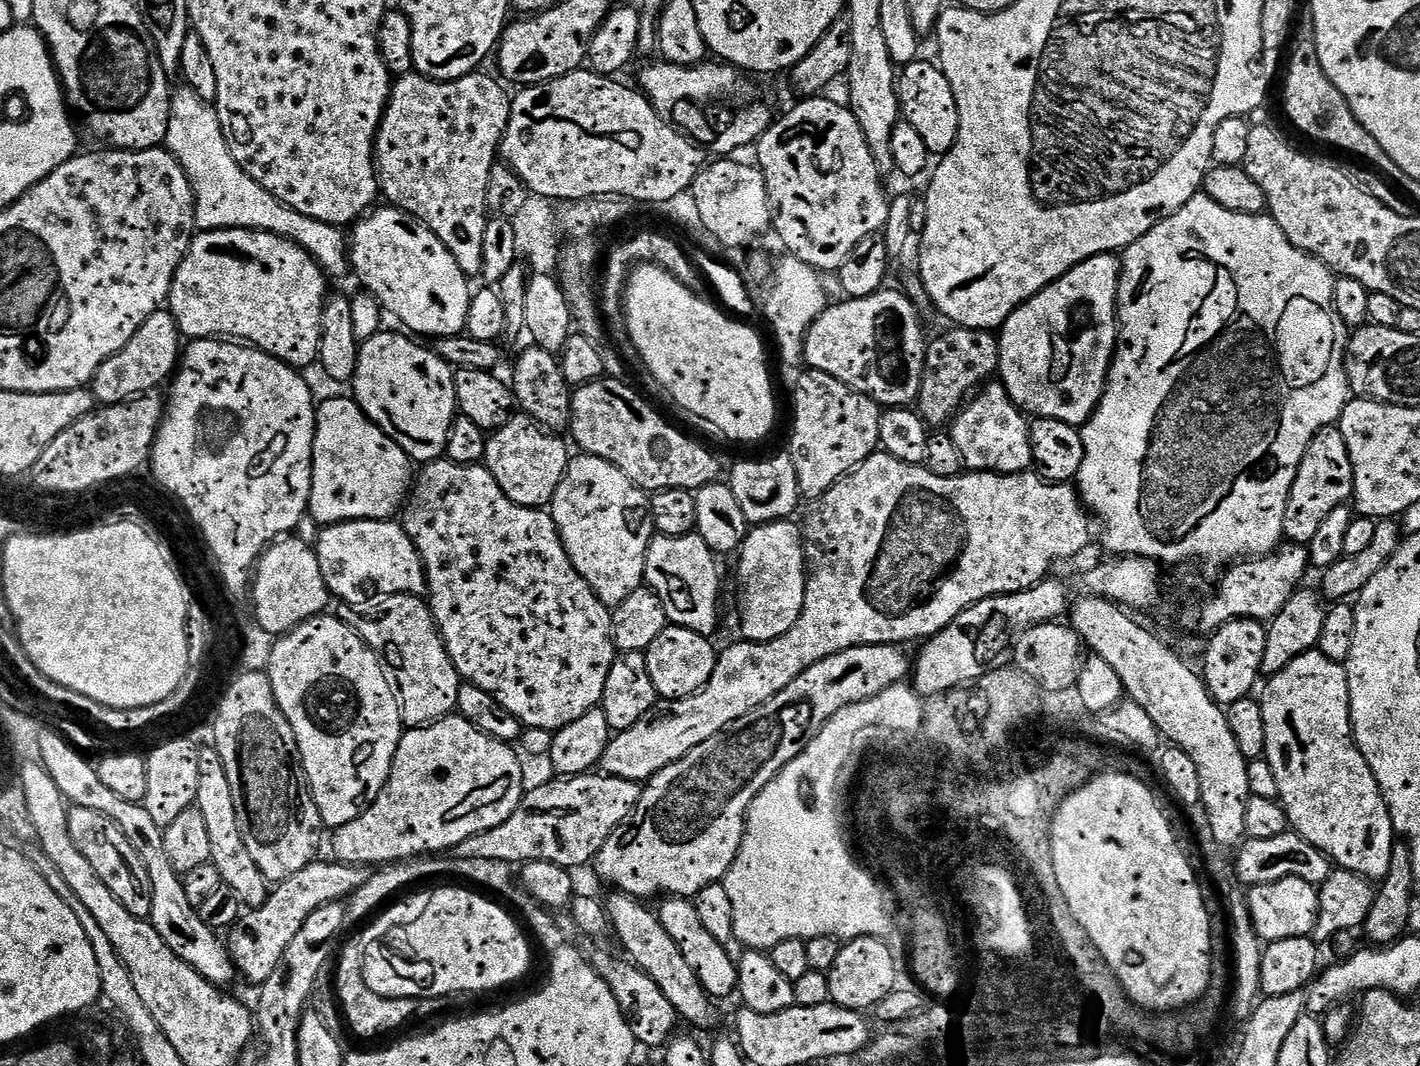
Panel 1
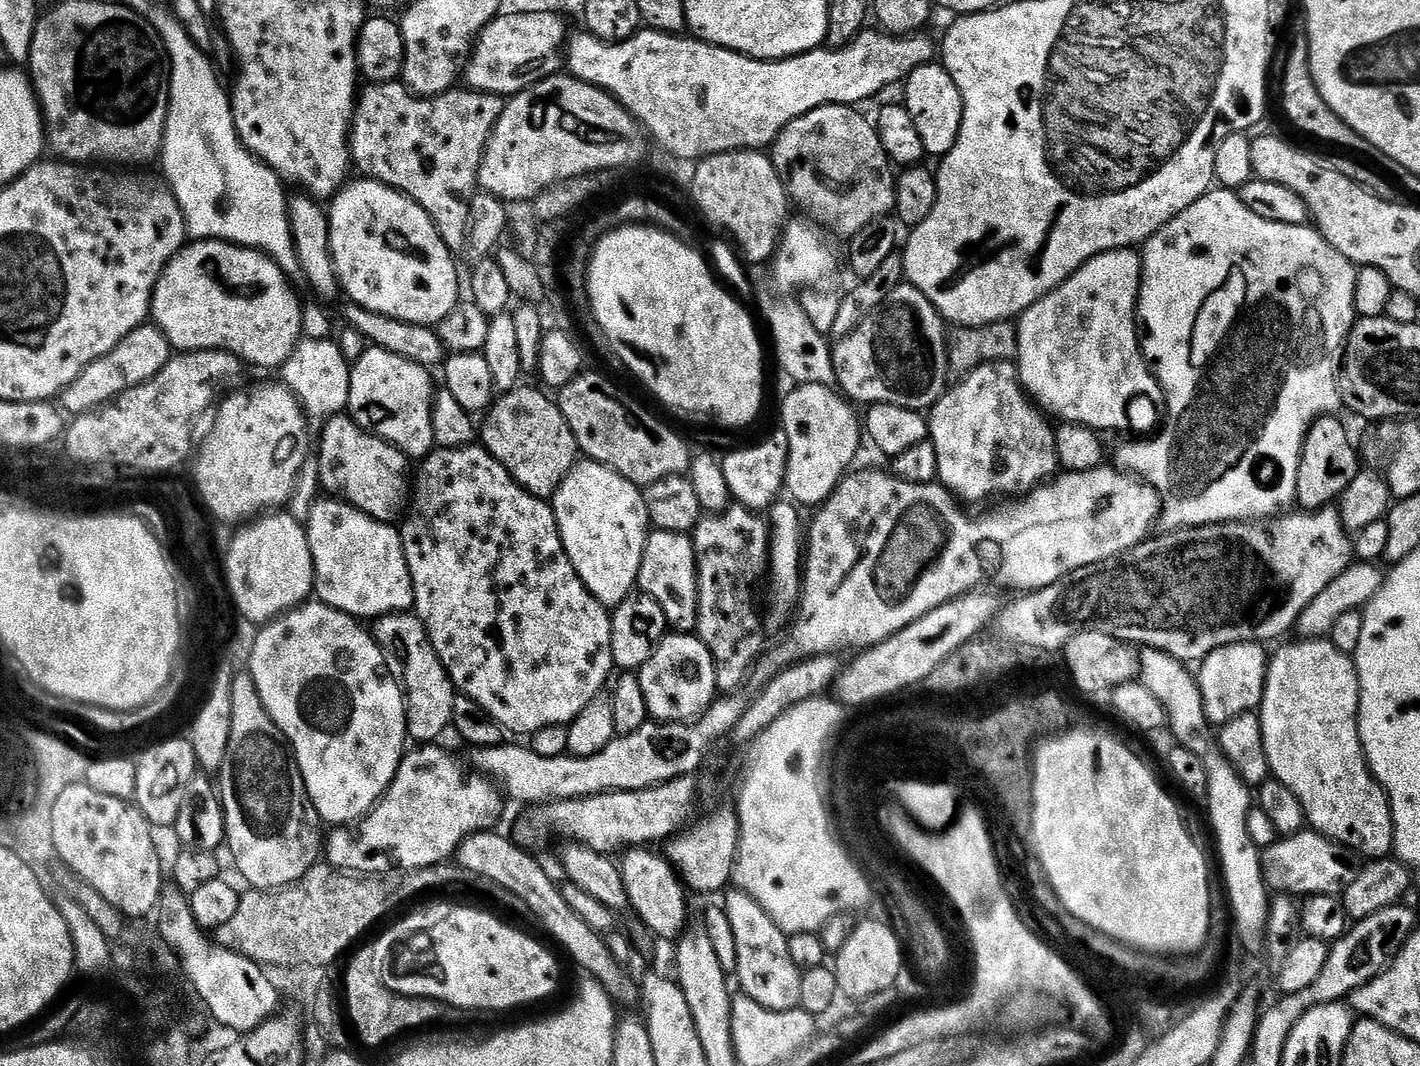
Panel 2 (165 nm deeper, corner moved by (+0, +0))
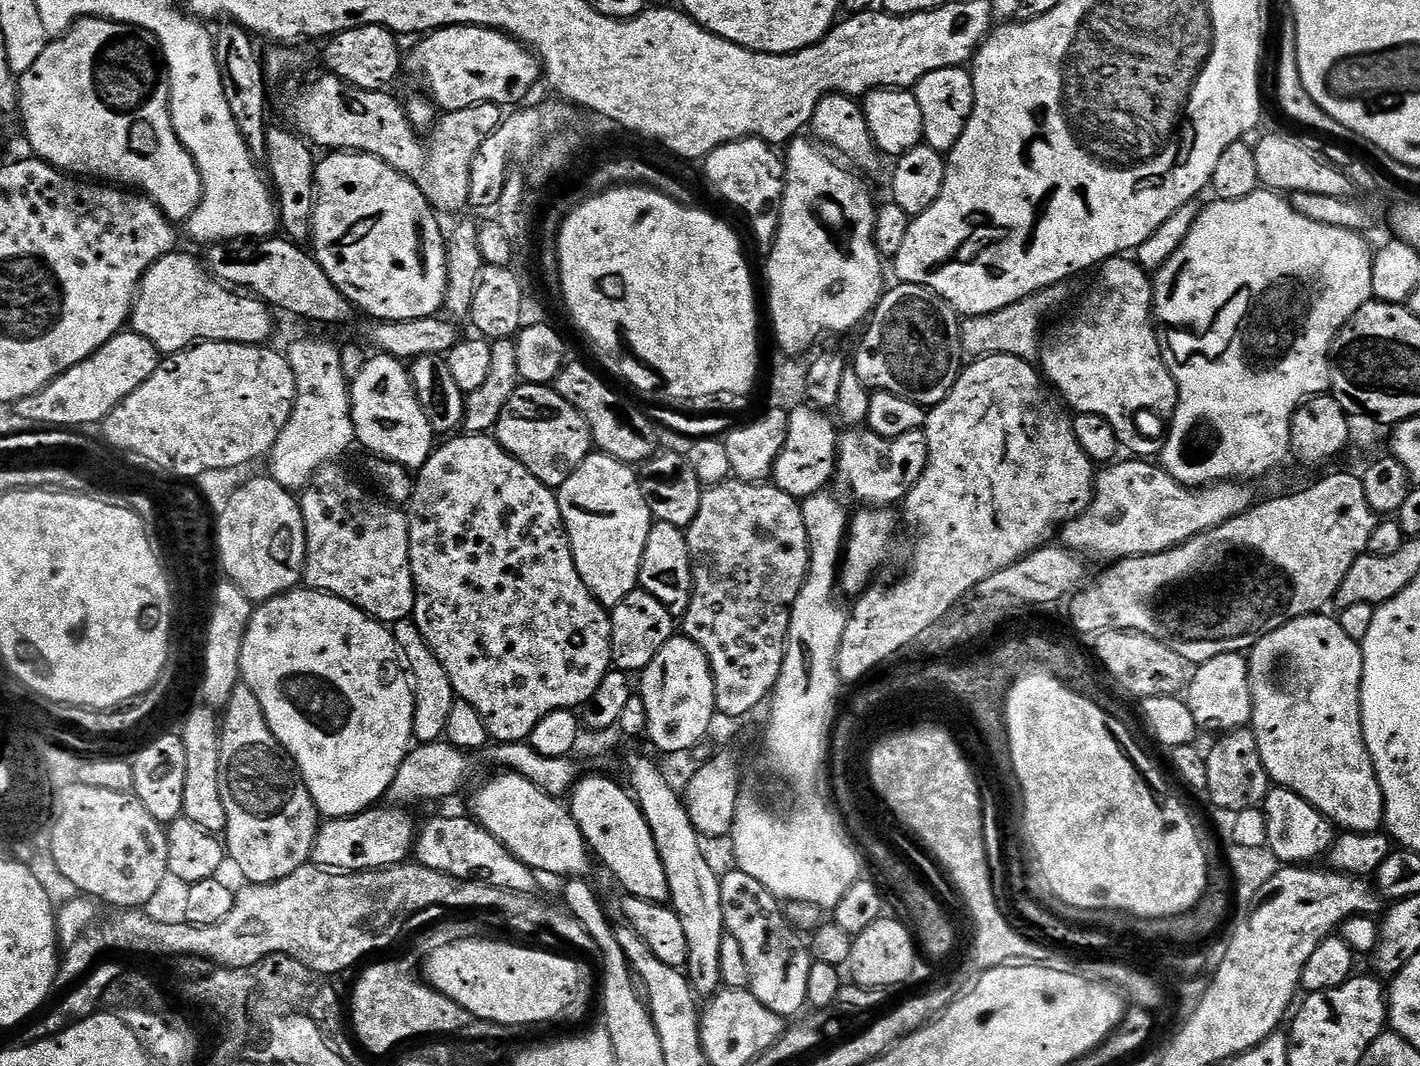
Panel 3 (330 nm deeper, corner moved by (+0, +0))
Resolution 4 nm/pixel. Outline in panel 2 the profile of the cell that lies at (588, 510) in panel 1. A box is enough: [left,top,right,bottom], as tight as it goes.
[550,458,650,610]

